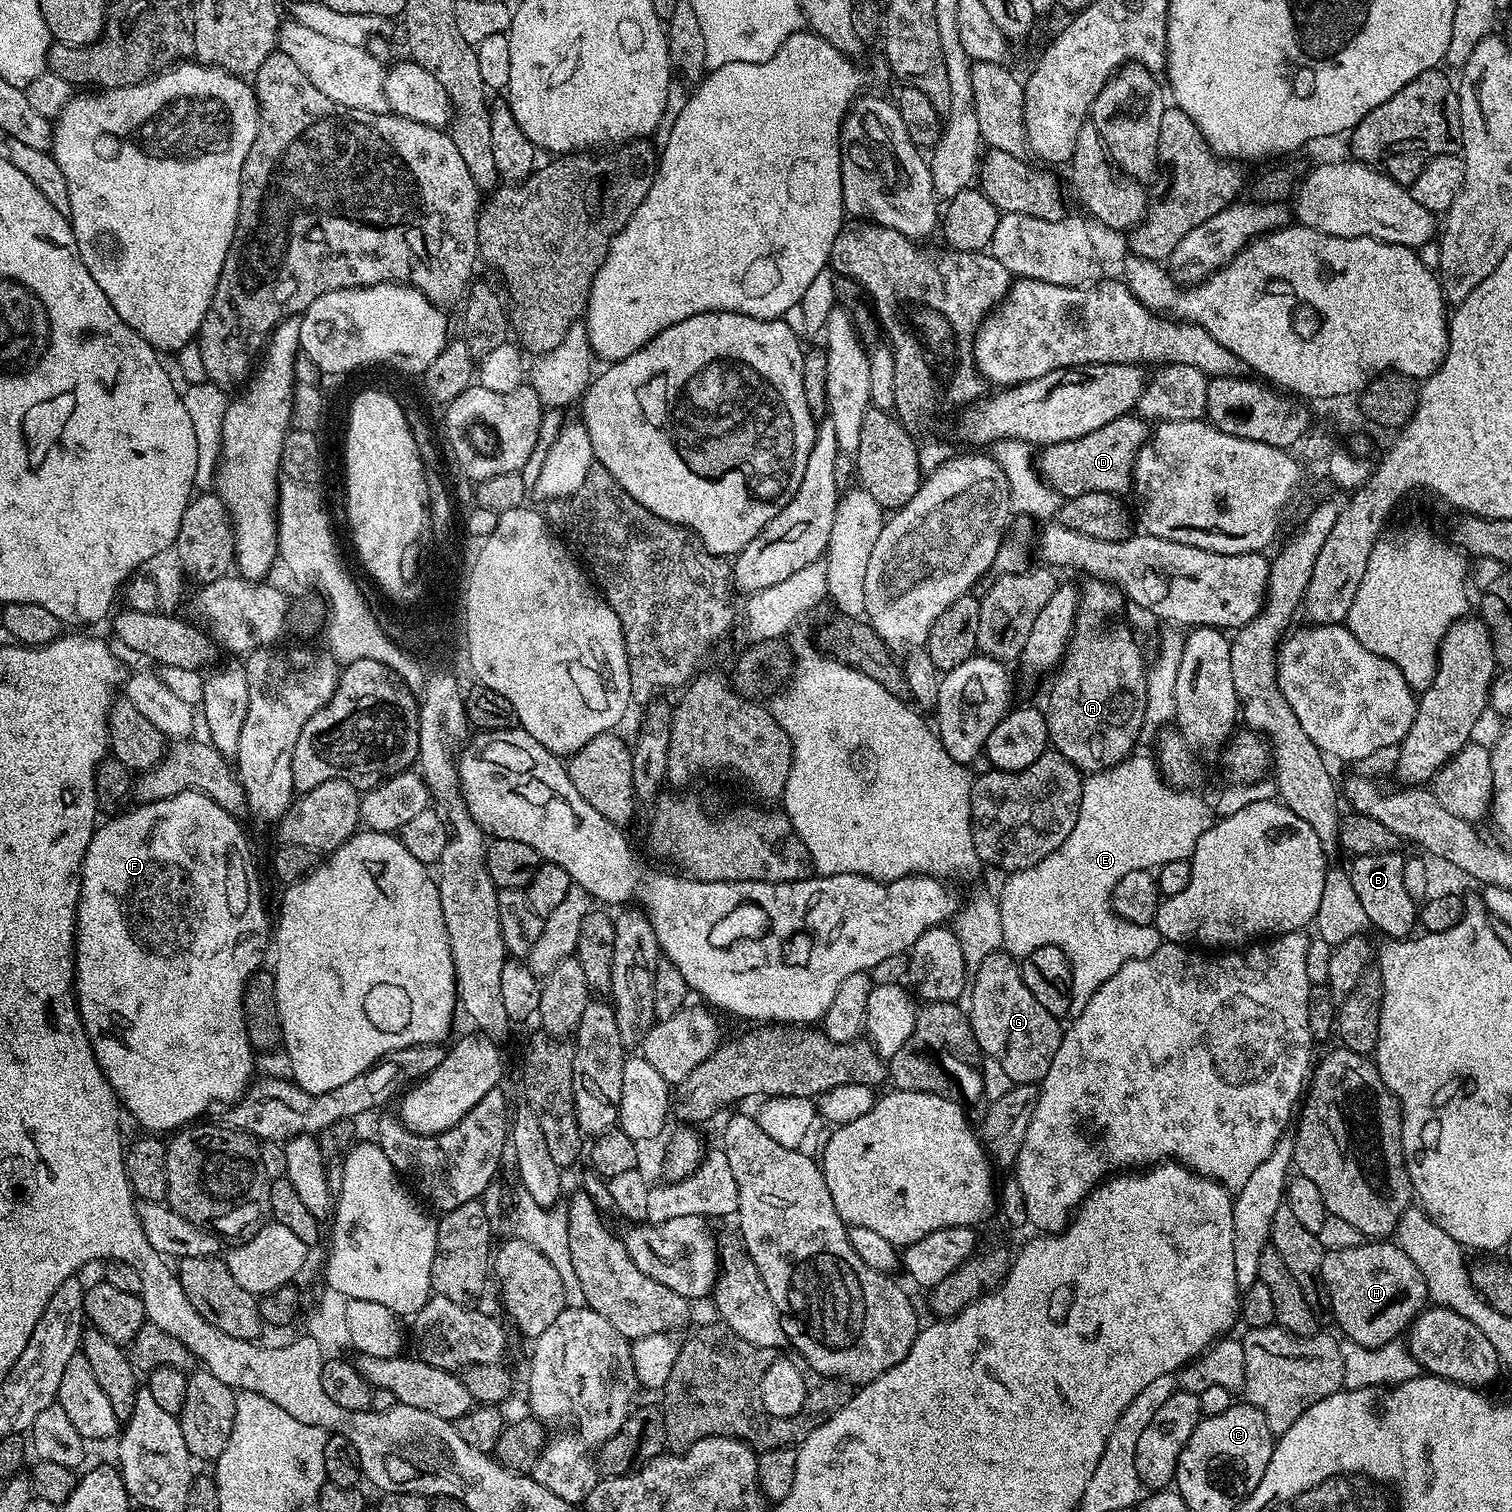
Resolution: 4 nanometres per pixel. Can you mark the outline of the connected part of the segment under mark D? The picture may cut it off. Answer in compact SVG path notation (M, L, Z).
M1129 414L1106 422L1102 430L1074 438L1070 442L1058 442L1047 445L1040 458L1038 468L1048 487L1063 498L1081 495L1083 492L1110 492L1124 494L1133 487L1132 471L1136 465L1136 456L1140 447L1150 439L1150 428L1139 415Z

